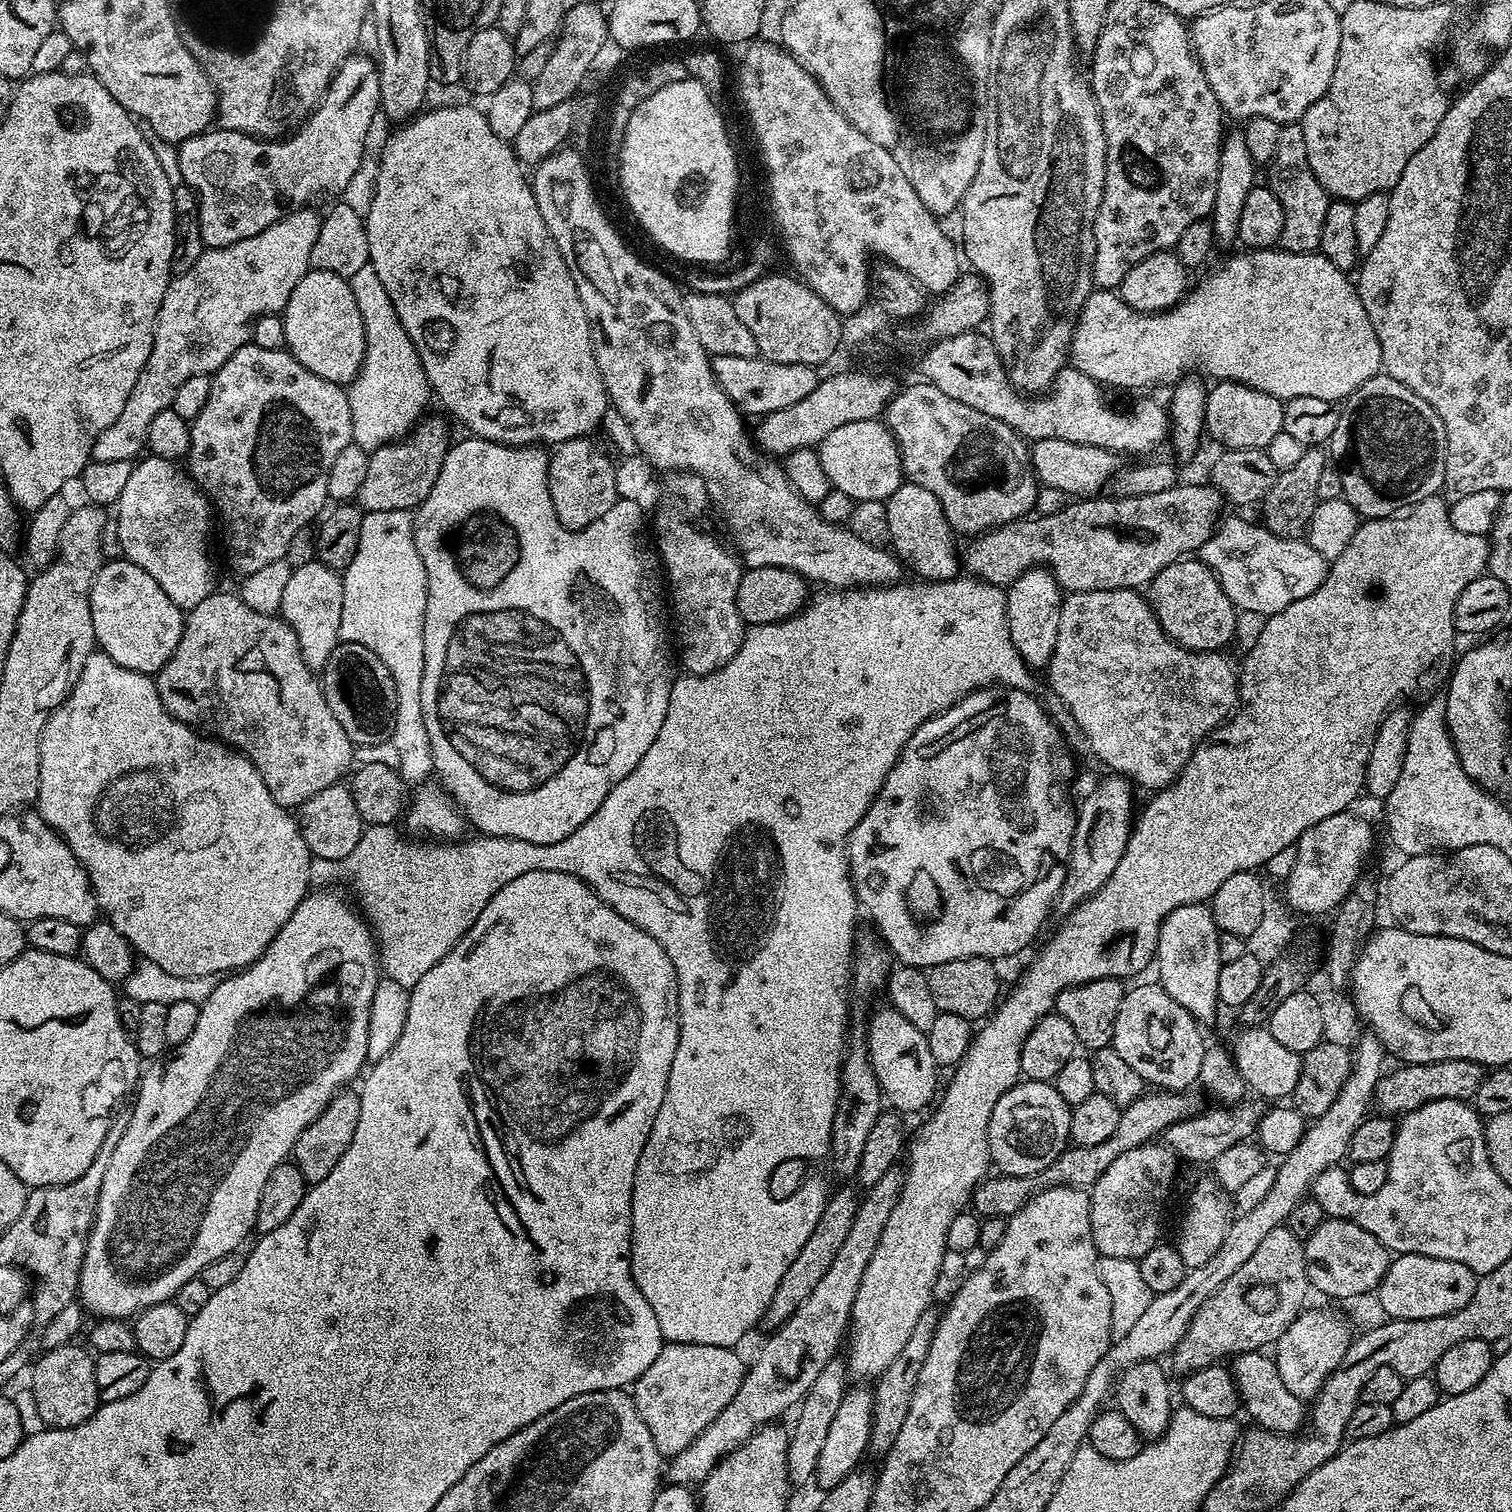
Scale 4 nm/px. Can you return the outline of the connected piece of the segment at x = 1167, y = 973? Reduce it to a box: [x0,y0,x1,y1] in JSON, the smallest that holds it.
[1154,903,1221,1022]

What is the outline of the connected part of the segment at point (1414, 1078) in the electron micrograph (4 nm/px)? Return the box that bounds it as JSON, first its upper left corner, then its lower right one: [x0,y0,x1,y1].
[1374,1058,1486,1118]

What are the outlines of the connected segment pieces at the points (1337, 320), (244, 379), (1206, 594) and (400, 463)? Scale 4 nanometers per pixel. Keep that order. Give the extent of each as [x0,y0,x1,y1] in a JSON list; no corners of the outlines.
[[1070,247,1381,402],[186,343,352,578],[1146,558,1237,652],[355,415,450,512]]

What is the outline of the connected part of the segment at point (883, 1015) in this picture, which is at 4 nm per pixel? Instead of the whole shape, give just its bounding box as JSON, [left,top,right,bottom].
[866,1006,938,1114]

